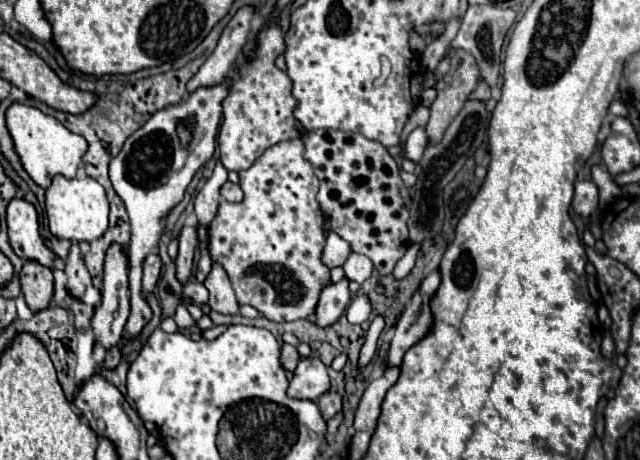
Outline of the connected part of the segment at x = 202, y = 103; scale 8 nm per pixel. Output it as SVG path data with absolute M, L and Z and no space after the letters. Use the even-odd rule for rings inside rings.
M231 75L221 83L211 87L199 87L187 99L167 109L157 111L141 129L137 129L123 145L117 157L109 163L109 179L115 193L123 199L129 221L131 221L131 241L129 241L129 285L131 285L131 315L125 325L125 339L139 339L141 329L151 321L151 307L145 299L141 279L143 261L159 245L165 229L165 219L175 205L185 197L185 191L195 177L195 173L213 157L215 139L219 133L219 123L223 115L223 99L231 89ZM187 125L191 129L191 141L183 145L179 141L177 127Z

